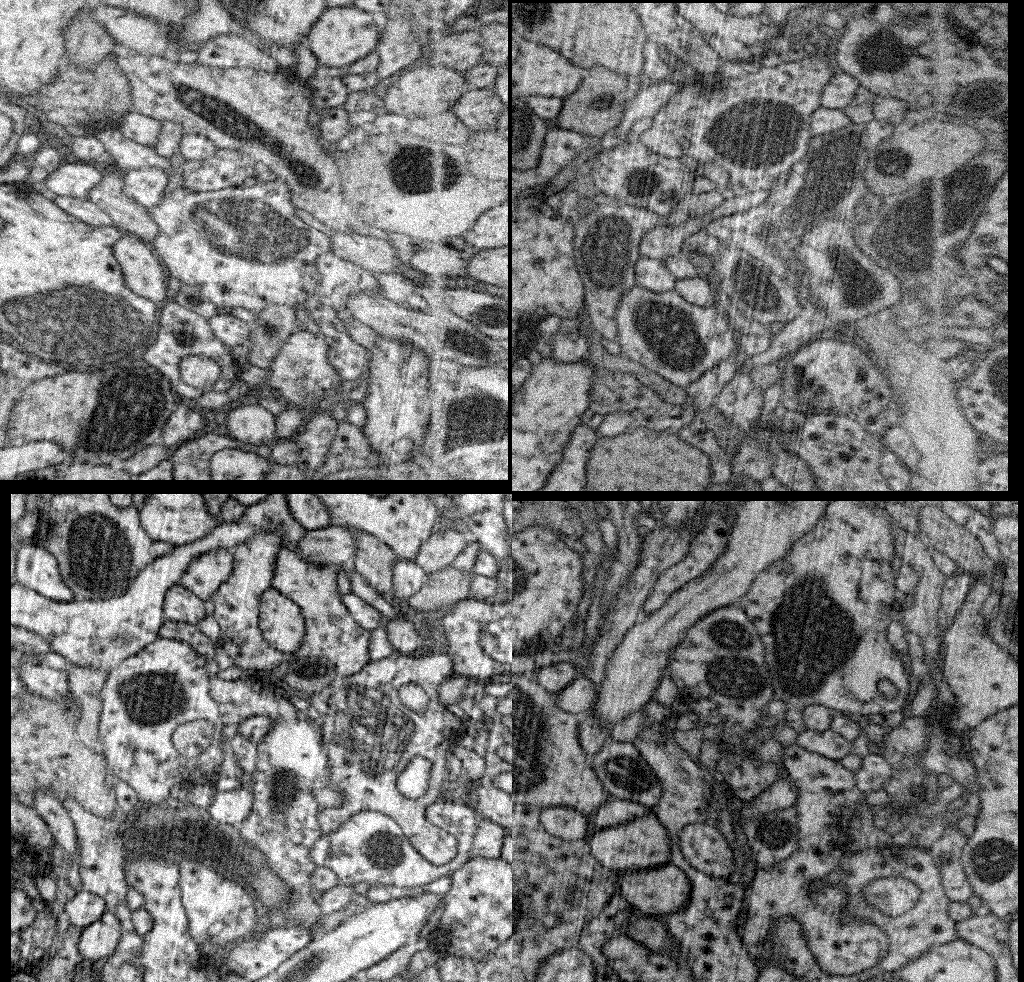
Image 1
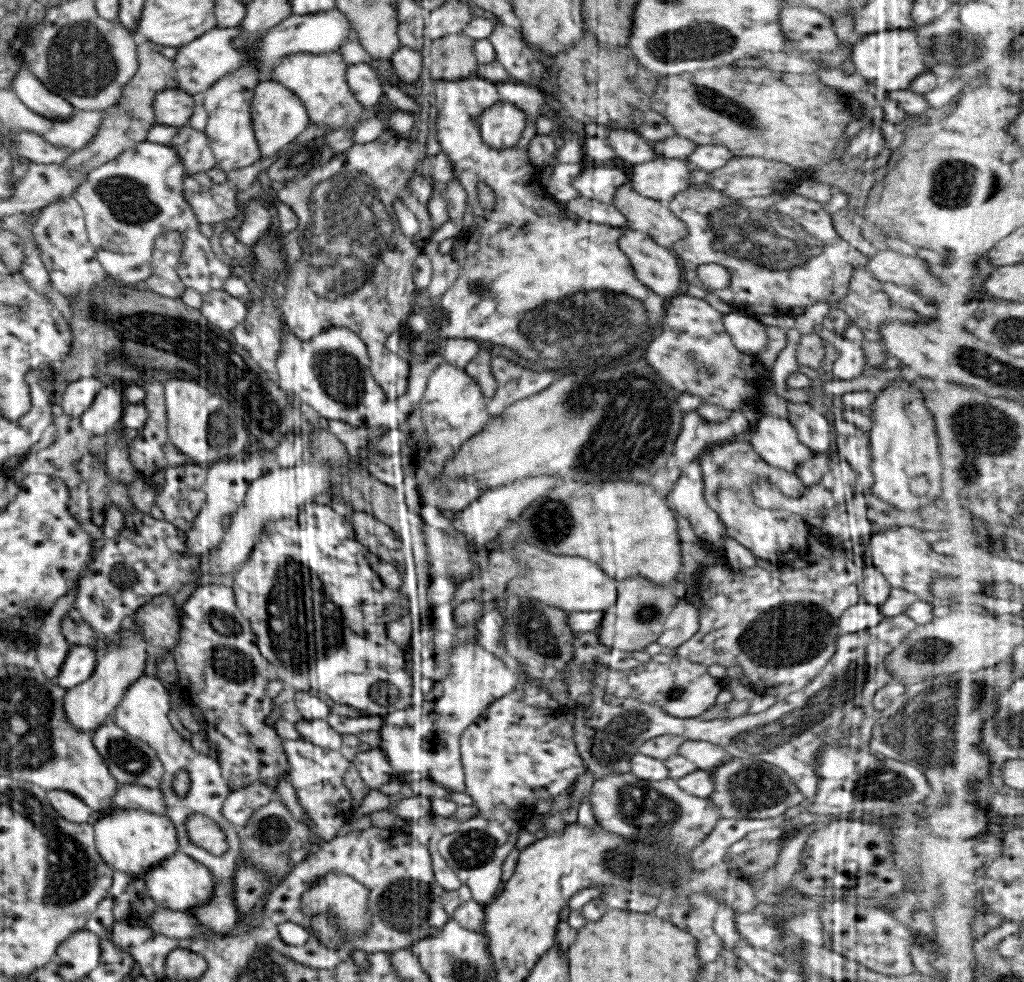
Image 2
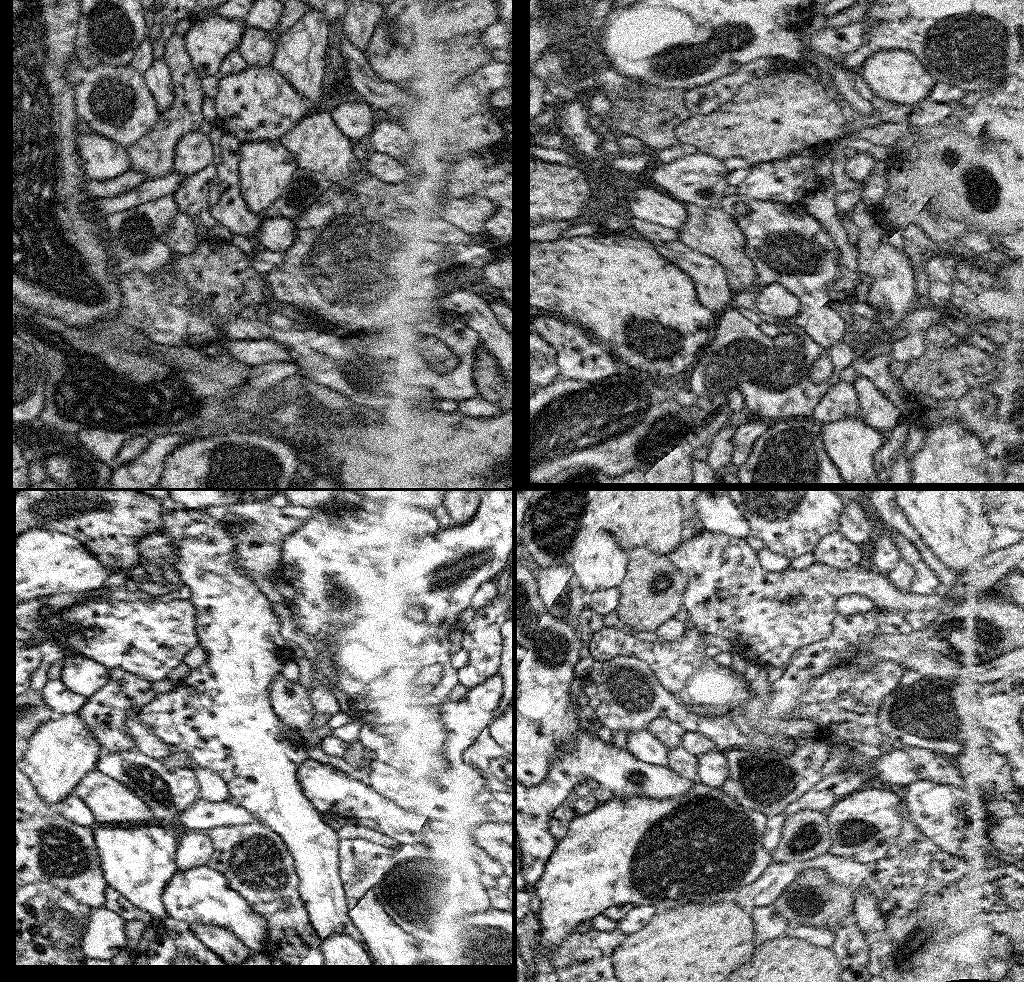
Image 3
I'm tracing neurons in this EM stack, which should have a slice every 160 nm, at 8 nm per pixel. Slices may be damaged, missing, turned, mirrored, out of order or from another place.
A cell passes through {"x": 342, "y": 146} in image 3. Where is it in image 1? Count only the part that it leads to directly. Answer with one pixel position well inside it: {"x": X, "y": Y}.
{"x": 330, "y": 633}

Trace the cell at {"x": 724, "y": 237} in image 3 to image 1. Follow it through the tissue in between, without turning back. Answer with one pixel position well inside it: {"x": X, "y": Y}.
{"x": 127, "y": 215}

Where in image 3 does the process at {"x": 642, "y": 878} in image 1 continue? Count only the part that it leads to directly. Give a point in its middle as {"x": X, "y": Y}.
{"x": 199, "y": 896}

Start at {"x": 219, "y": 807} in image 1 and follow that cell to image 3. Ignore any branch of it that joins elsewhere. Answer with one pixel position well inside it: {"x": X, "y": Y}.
{"x": 255, "y": 352}

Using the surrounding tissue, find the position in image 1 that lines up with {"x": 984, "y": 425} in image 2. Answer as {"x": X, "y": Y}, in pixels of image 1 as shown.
{"x": 477, "y": 411}

